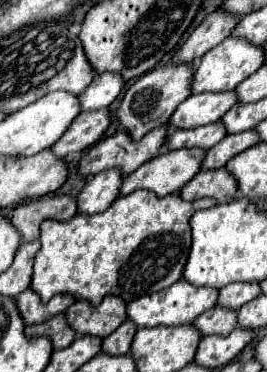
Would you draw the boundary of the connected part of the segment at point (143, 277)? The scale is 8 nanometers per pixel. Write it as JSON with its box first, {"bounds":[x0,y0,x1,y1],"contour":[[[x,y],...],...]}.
{"bounds":[30,189,216,307],"contour":[[[138,189],[128,197],[118,197],[106,211],[98,215],[72,217],[66,223],[44,221],[40,225],[40,251],[34,259],[34,273],[30,289],[40,295],[40,301],[50,301],[54,295],[72,295],[74,299],[86,299],[92,307],[98,307],[106,295],[118,295],[122,301],[130,303],[136,297],[148,293],[158,293],[174,285],[188,259],[190,251],[190,217],[204,207],[216,205],[214,199],[198,199],[194,203],[182,201],[176,193],[166,197],[156,197],[152,191]]]}

